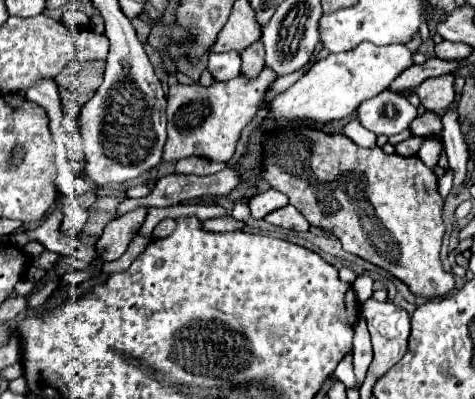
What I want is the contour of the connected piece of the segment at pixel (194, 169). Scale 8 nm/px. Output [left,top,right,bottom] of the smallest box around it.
[176,156,226,176]

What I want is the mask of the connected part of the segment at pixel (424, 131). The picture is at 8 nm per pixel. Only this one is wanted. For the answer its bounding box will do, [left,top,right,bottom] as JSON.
[410,111,442,136]

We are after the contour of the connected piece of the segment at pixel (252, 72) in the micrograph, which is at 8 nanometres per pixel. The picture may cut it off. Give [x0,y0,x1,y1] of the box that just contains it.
[240,42,264,76]

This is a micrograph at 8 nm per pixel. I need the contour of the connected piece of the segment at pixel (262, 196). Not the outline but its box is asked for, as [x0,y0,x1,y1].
[248,188,288,218]

